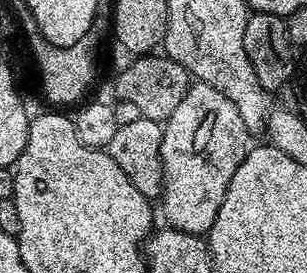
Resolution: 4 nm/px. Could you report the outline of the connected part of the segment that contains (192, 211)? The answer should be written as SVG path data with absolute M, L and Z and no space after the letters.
M195 81L188 87L182 102L164 123L161 138L162 212L169 227L178 231L204 236L215 223L216 213L232 176L250 151L250 133L236 106L222 92L203 82Z

